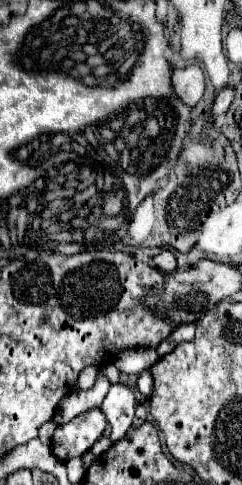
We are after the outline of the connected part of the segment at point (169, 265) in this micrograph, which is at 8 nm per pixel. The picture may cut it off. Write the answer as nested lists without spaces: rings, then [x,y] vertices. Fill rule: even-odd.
[[[160,252],[160,254],[156,254],[154,258],[154,264],[156,264],[156,268],[158,270],[162,270],[162,272],[166,272],[166,274],[170,274],[170,272],[174,272],[176,270],[176,258],[174,258],[174,254],[172,252]]]

